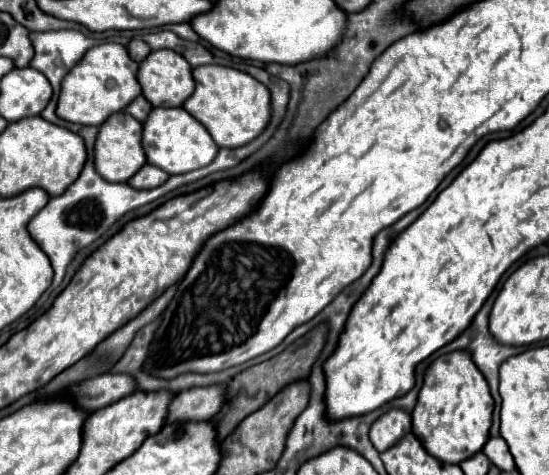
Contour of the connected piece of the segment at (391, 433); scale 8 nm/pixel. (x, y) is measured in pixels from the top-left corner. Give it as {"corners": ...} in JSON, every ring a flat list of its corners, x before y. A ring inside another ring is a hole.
{"corners":[[391,409,373,423,369,439,375,445,375,449,383,453,389,447,393,447,393,443,397,443,401,437,405,437,409,431,411,431,411,415,401,409]]}

